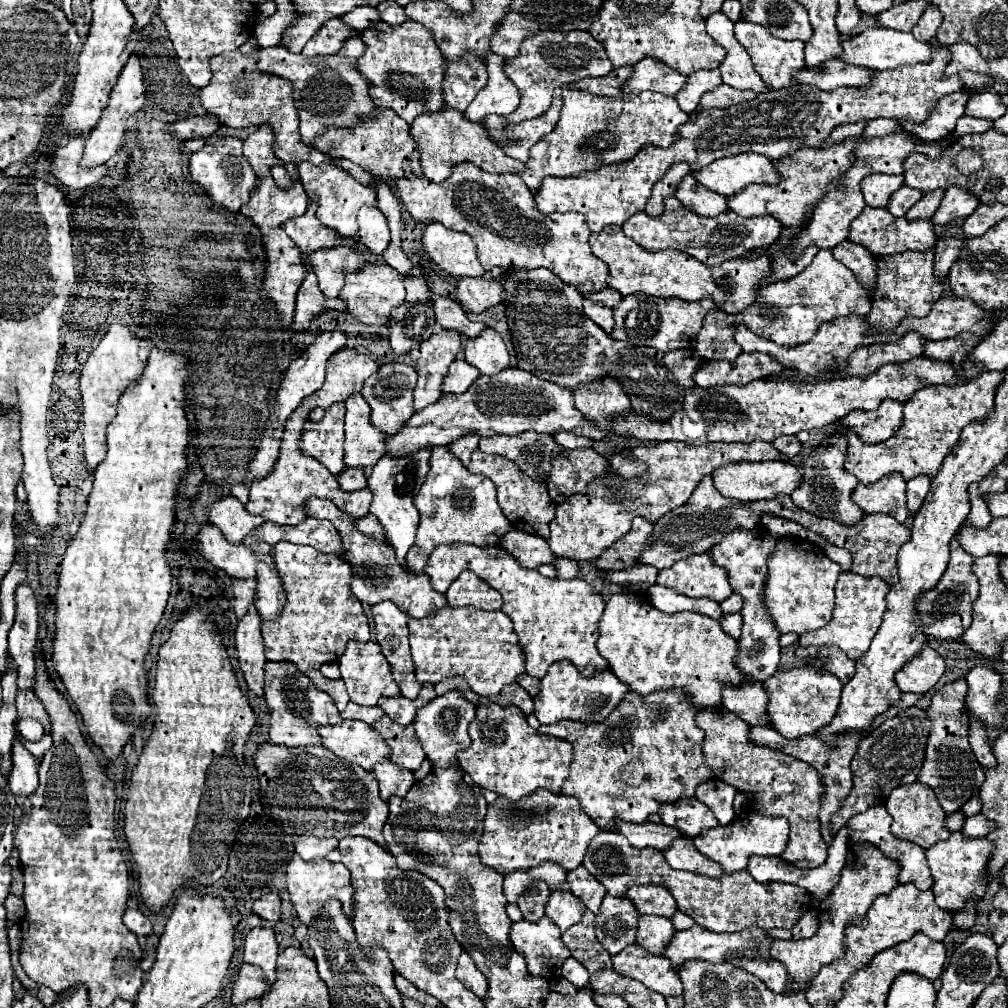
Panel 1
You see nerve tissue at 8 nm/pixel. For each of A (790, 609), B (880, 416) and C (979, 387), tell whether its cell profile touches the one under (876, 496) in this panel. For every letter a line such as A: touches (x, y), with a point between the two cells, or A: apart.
A: apart
B: apart
C: touches (883, 476)

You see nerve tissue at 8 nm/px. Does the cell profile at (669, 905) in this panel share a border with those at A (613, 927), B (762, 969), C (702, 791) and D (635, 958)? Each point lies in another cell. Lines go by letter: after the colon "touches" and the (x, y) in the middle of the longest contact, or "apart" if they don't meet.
A: touches (633, 903)
B: apart
C: apart
D: apart

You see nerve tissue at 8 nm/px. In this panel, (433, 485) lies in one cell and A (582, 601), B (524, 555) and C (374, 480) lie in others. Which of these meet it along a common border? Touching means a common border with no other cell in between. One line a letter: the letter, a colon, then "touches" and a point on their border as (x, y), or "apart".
A: touches (455, 544)
B: touches (504, 535)
C: touches (416, 508)

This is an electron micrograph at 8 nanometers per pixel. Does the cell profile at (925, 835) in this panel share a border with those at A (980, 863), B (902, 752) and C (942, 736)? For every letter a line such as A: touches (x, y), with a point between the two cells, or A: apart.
A: touches (939, 841)
B: touches (898, 787)
C: touches (935, 795)

